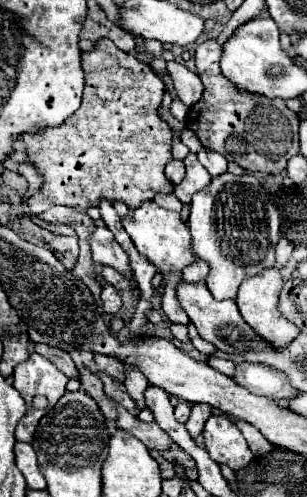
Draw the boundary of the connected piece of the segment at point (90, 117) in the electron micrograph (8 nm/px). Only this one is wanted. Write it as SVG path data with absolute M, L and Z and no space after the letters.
M108 38L98 40L92 52L82 54L82 68L86 74L82 106L68 120L64 120L62 126L20 136L26 146L28 162L34 164L34 168L38 168L44 178L42 188L32 198L28 198L32 214L38 214L54 204L86 210L88 206L98 206L102 198L106 198L110 204L124 202L128 208L138 208L140 202L152 200L156 192L174 190L174 184L164 176L164 166L172 160L172 130L158 116L158 108L164 96L164 82L152 72L148 64L140 62L134 54L114 48L114 42Z

